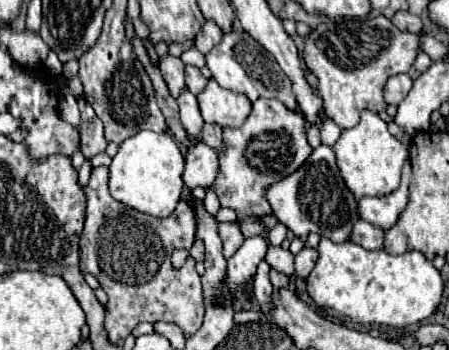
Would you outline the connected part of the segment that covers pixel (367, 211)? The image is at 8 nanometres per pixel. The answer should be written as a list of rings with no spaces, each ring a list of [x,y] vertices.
[[[406,160],[402,168],[402,184],[398,190],[382,198],[360,198],[358,214],[362,216],[362,220],[374,226],[380,226],[382,230],[386,230],[388,226],[394,226],[396,218],[400,216],[400,210],[404,210],[408,202],[408,182],[411,180],[411,173],[410,161]]]

